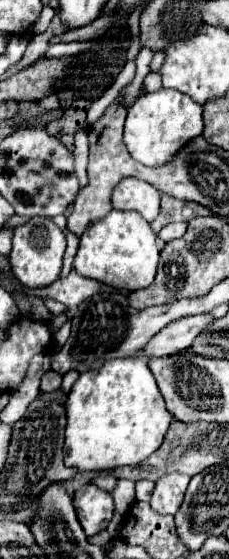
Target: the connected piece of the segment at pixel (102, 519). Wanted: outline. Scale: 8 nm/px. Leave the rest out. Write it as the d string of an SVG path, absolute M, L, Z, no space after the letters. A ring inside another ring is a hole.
M81 486L73 496L73 504L77 510L77 518L87 536L99 534L107 528L113 516L113 498L109 492L101 490L99 486Z

